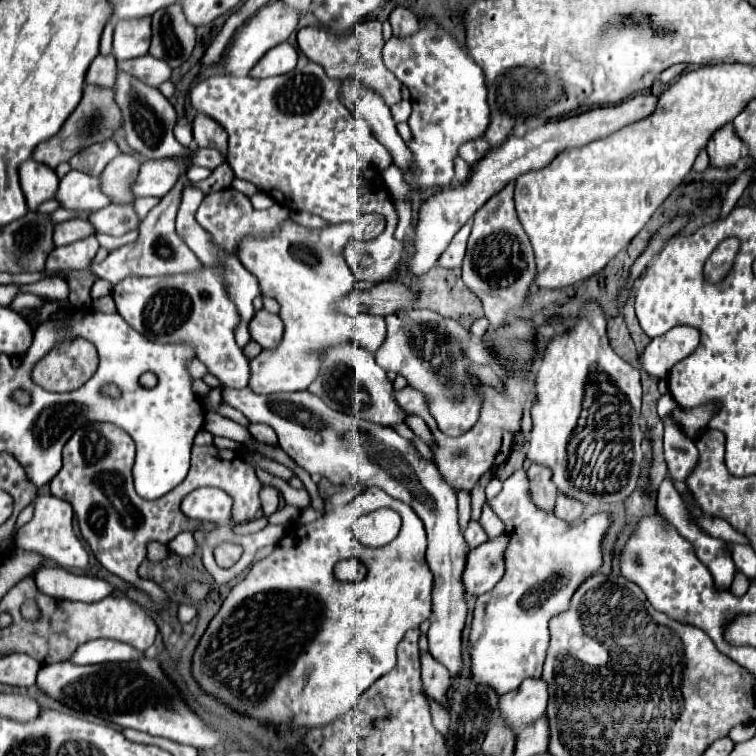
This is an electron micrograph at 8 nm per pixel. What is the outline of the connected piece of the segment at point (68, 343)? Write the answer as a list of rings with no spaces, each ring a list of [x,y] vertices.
[[[74,337],[74,339],[64,339],[62,343],[54,345],[34,367],[32,367],[32,381],[36,385],[40,385],[42,389],[48,391],[56,391],[56,393],[64,393],[64,391],[72,391],[82,387],[96,371],[98,367],[98,355],[96,355],[96,347],[82,339],[82,337]]]

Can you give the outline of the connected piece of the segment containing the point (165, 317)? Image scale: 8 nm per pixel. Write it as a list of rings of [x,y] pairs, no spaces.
[[[202,267],[194,275],[130,277],[114,287],[114,301],[124,321],[150,341],[180,343],[194,347],[198,359],[224,387],[244,389],[250,379],[248,359],[234,341],[234,327],[240,323],[222,283],[222,269]]]

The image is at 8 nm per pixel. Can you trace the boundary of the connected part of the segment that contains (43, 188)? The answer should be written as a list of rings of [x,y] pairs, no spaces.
[[[28,159],[18,167],[18,175],[20,175],[20,187],[28,197],[26,201],[30,211],[36,211],[36,207],[46,199],[54,199],[54,191],[58,189],[58,177],[54,169],[34,159]]]

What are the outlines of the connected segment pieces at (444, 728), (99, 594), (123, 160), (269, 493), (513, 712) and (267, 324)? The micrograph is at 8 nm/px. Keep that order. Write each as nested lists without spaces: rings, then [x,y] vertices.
[[[426,696],[430,703],[430,711],[432,715],[433,725],[440,730],[444,738],[448,735],[448,727],[450,725],[450,716],[447,710],[439,703]]]
[[[40,567],[34,573],[34,581],[40,593],[68,601],[94,603],[112,593],[112,585],[106,583],[104,579],[76,575],[62,567]]]
[[[130,155],[114,157],[100,175],[100,189],[110,197],[110,203],[132,203],[132,183],[138,177],[140,161]]]
[[[262,485],[260,499],[262,499],[262,511],[264,511],[264,515],[270,517],[278,509],[278,489],[272,487],[272,485]]]
[[[526,679],[518,689],[500,697],[500,717],[508,729],[516,731],[538,721],[546,713],[548,693],[542,679]]]
[[[264,309],[256,311],[256,315],[254,315],[254,319],[250,321],[248,327],[250,327],[252,339],[258,341],[262,349],[278,347],[280,341],[282,341],[282,333],[284,333],[282,319],[278,315],[270,315]]]

